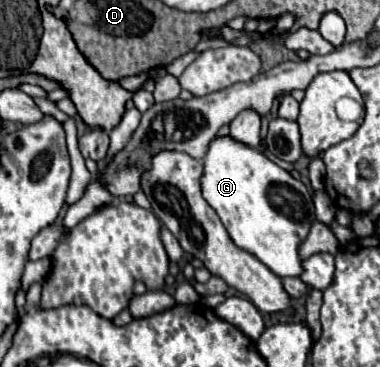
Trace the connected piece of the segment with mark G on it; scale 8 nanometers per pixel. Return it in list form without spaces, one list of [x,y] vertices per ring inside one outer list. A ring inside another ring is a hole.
[[[231,137],[215,139],[209,145],[203,167],[203,197],[217,211],[235,245],[255,255],[277,277],[299,277],[303,273],[299,247],[315,221],[307,187],[269,161],[259,149],[237,143]]]

